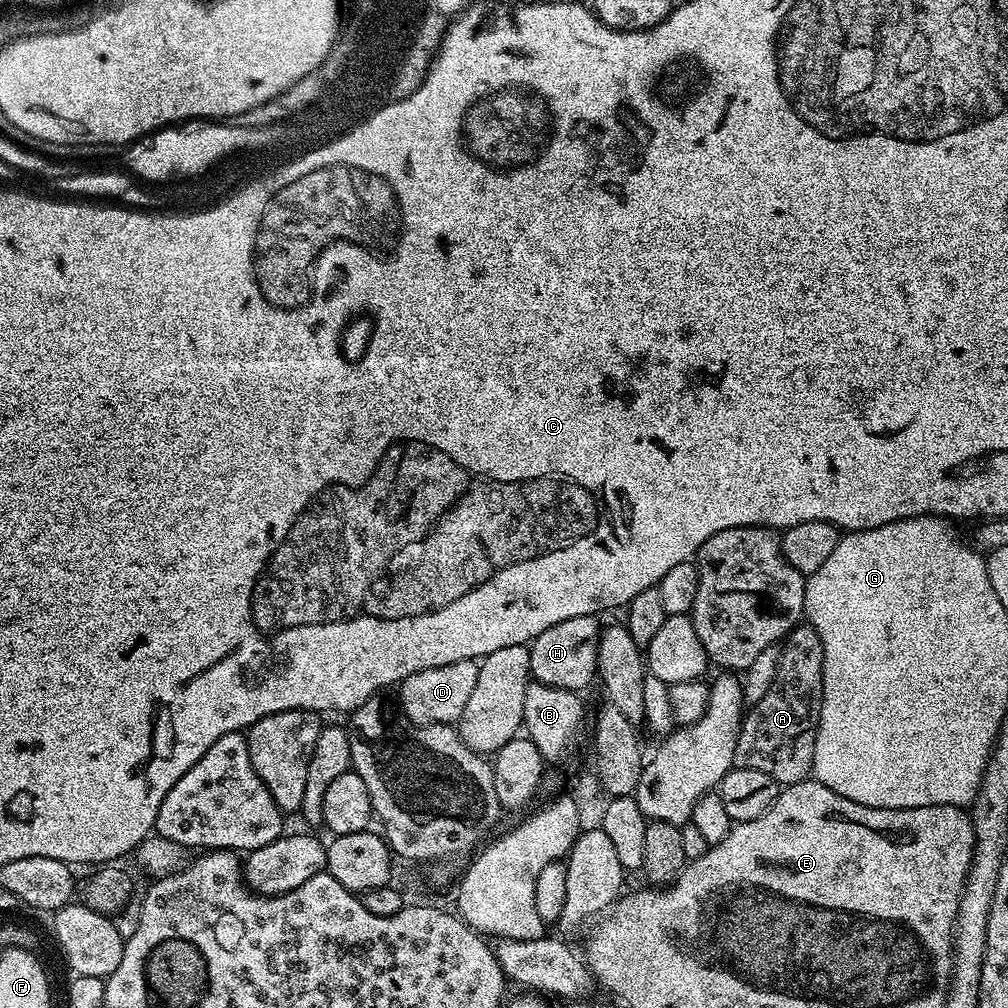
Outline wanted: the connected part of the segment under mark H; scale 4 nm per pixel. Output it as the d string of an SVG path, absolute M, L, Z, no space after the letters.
M596 616L566 618L566 622L558 622L550 626L550 630L542 630L542 634L528 645L531 679L551 688L583 693L583 688L597 679L598 642L602 631L602 624L598 621Z

